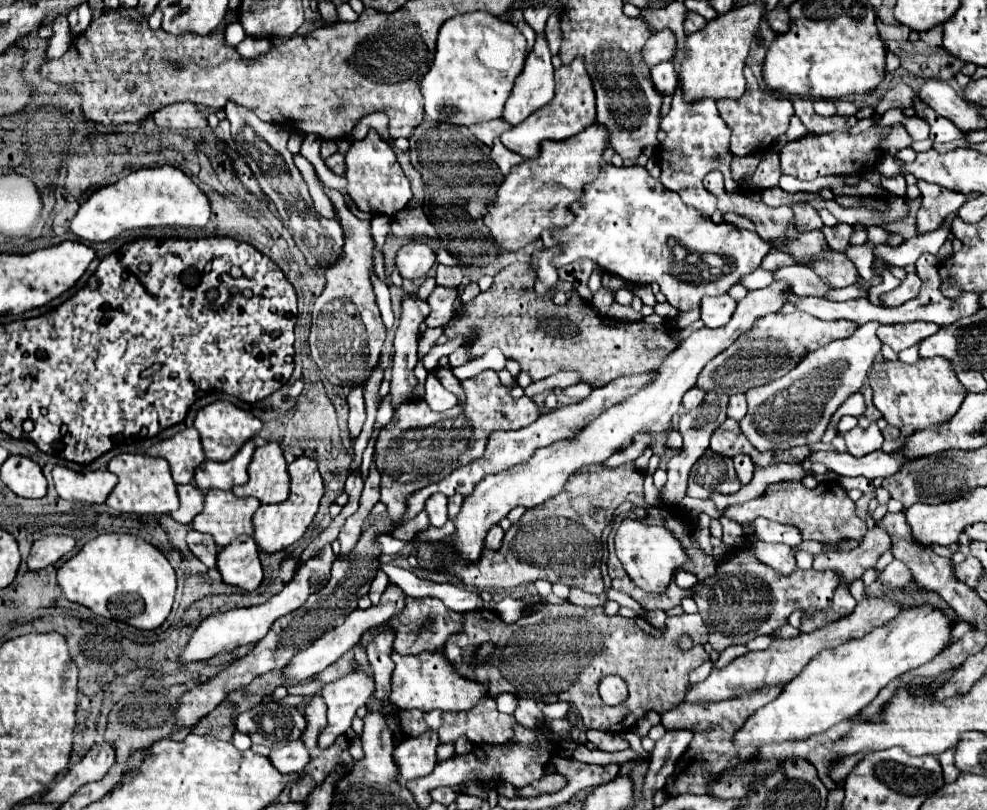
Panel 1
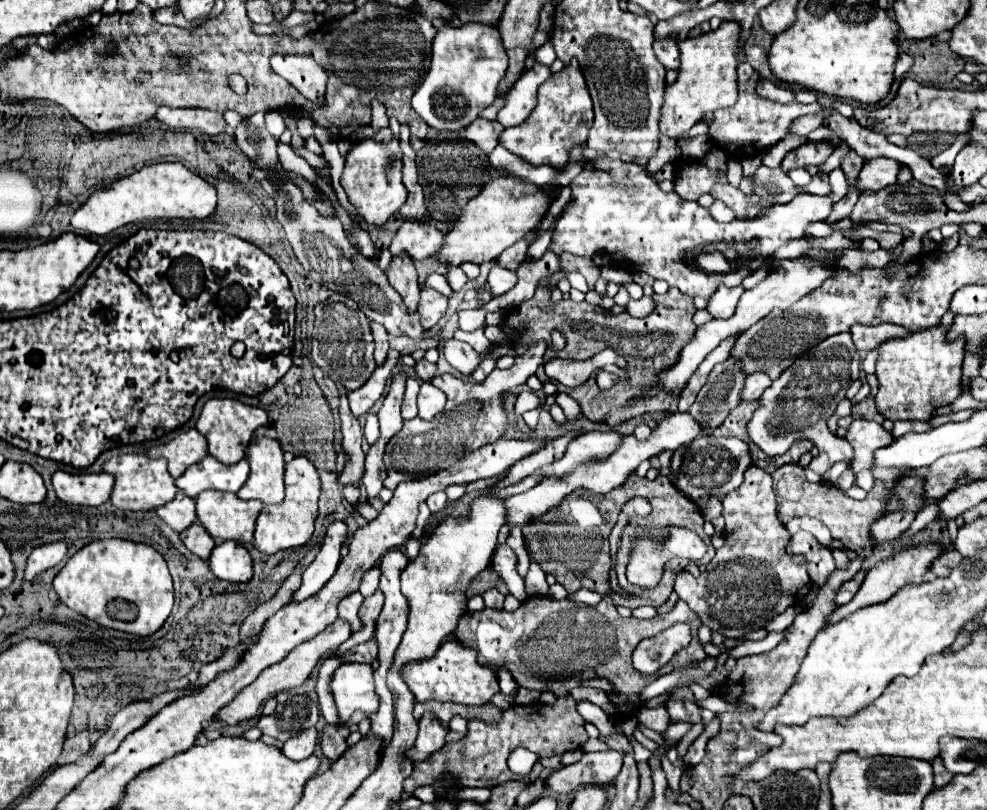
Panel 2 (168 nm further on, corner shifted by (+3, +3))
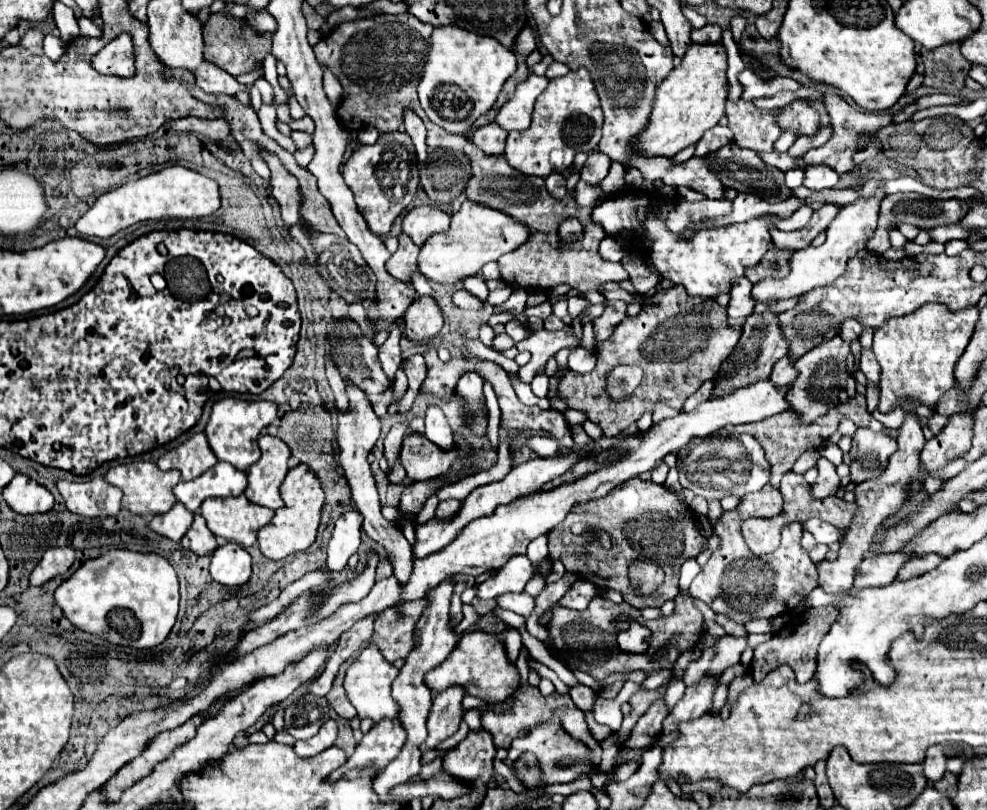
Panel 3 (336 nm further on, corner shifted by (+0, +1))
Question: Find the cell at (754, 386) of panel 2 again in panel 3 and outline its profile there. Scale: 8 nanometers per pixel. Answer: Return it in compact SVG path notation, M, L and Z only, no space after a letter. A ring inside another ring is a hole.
M791 356L781 358L781 362L777 362L773 366L773 372L769 376L769 380L775 382L777 386L783 386L787 382L793 382L795 378L797 378L797 368L795 368L795 358L791 358Z

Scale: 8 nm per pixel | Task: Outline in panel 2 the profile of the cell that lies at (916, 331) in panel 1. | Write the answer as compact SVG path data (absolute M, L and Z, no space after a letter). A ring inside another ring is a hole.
M882 322L878 326L860 326L856 324L854 328L850 328L852 332L852 340L856 344L856 348L862 350L874 350L880 344L884 344L886 340L896 340L896 338L906 338L910 334L908 328L890 324L890 322Z

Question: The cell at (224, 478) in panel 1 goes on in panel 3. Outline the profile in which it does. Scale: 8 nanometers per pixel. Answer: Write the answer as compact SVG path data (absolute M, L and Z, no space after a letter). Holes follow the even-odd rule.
M217 462L209 472L195 480L179 482L173 488L175 498L191 512L197 512L205 498L213 496L239 496L247 486L247 474L227 462Z

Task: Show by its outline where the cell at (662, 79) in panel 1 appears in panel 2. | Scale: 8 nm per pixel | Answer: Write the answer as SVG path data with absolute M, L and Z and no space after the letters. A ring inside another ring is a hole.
M672 38L654 42L654 54L658 56L658 62L666 70L678 70L678 64L680 64L680 58L678 56L680 54L678 54L678 44Z

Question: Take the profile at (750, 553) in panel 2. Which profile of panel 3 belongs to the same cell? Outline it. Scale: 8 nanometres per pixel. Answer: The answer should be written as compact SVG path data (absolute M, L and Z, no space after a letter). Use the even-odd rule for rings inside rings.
M771 484L763 486L759 492L745 494L735 510L723 512L719 522L713 526L715 536L721 540L719 548L711 554L709 562L703 566L703 570L695 576L691 582L689 594L693 598L699 598L707 602L713 612L725 614L727 618L745 624L749 620L757 618L775 618L791 608L791 602L797 604L809 596L809 592L817 586L817 570L811 562L809 554L801 548L801 522L791 522L783 528L781 546L767 556L753 556L749 548L743 542L741 536L741 522L751 516L775 516L781 512L781 492L773 488Z

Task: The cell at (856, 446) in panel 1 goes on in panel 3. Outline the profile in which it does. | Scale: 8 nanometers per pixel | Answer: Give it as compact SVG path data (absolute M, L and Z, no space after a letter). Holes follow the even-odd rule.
M857 428L855 436L853 436L853 442L851 442L851 482L853 484L861 484L877 474L881 474L881 470L885 470L887 462L889 462L889 456L897 450L897 442L895 438L887 436L885 432L873 432L871 428Z

